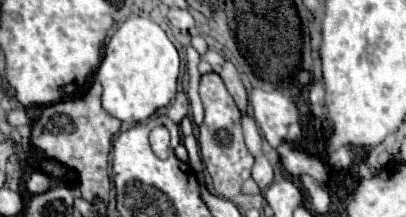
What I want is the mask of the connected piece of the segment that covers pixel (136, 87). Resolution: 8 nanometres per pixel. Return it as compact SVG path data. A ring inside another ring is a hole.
M141 16L127 18L111 36L111 42L105 48L105 58L96 72L96 79L103 86L103 110L127 124L143 122L159 108L165 108L175 98L179 72L181 72L179 52L173 46L173 42L167 38L165 30L149 18L141 18Z

